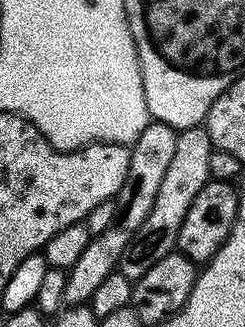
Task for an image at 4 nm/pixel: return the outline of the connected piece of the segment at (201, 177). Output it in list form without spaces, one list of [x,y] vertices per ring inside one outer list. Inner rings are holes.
[[[203,125],[191,126],[177,133],[174,156],[170,160],[170,168],[166,168],[166,177],[158,188],[158,196],[154,196],[154,208],[150,208],[146,220],[142,220],[138,232],[130,236],[130,244],[126,244],[126,252],[122,252],[120,257],[119,273],[133,280],[146,276],[146,271],[154,268],[162,256],[176,250],[178,232],[182,232],[182,220],[186,220],[186,212],[190,212],[194,196],[198,196],[198,192],[202,192],[202,188],[212,178],[210,156],[213,149]]]

